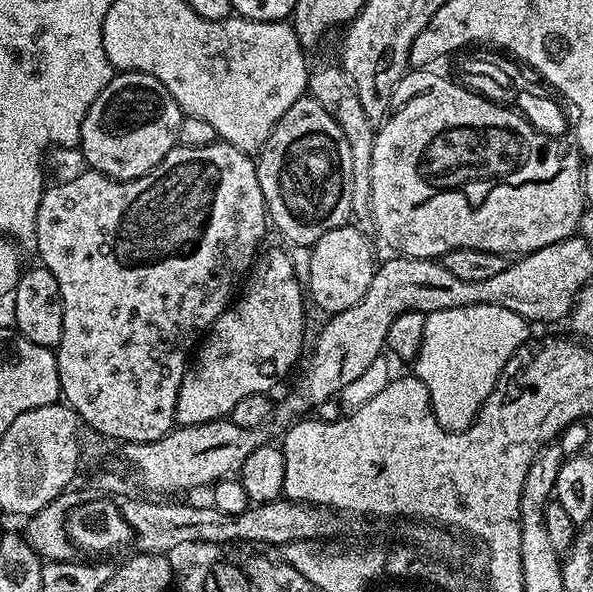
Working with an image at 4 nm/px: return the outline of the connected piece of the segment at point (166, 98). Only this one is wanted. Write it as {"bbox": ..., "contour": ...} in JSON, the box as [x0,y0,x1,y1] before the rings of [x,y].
{"bbox":[78,71,184,179],"contour":[[[122,71],[98,93],[86,113],[78,148],[87,166],[111,179],[137,179],[154,169],[178,143],[178,129],[184,119],[178,101],[170,97],[166,85],[150,73]]]}

